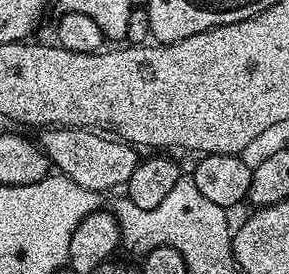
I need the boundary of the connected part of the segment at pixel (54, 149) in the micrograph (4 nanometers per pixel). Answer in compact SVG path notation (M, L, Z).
M50 127L40 135L39 146L50 164L75 181L75 185L83 185L83 189L108 193L116 187L124 188L139 162L138 148L134 144L84 127Z

